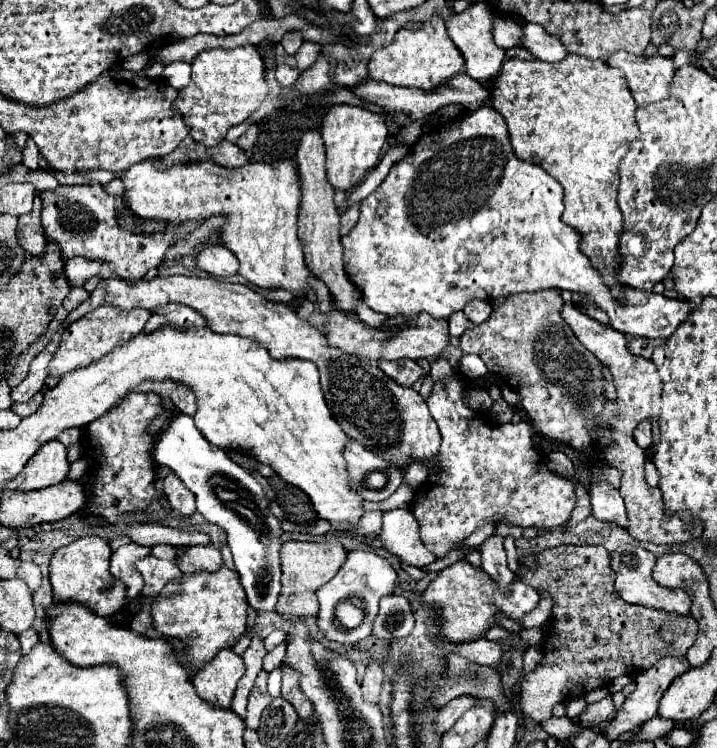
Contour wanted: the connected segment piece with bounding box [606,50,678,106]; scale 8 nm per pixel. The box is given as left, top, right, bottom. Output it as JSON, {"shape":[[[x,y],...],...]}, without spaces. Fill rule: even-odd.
{"shape":[[[618,50],[606,60],[606,64],[624,70],[626,82],[638,106],[668,98],[670,86],[678,72],[672,58],[664,58],[660,54],[634,56],[624,50]]]}

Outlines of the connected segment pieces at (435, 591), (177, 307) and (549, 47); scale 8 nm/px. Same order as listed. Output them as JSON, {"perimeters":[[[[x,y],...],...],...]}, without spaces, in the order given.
{"perimeters":[[[[458,560],[456,564],[438,572],[438,576],[422,592],[422,600],[440,608],[440,624],[444,636],[454,644],[462,644],[478,640],[490,626],[496,626],[498,610],[508,618],[520,620],[526,612],[536,608],[540,594],[516,578],[516,582],[512,584],[512,594],[502,596],[502,592],[498,592],[498,586],[486,576],[486,572],[470,566],[466,560]]],[[[168,304],[166,308],[152,310],[154,314],[164,314],[168,318],[168,324],[198,324],[198,328],[206,326],[206,320],[198,316],[192,308],[186,308],[184,304]]],[[[524,24],[524,48],[530,50],[536,58],[546,62],[560,62],[568,56],[558,36],[550,36],[538,24]]]]}

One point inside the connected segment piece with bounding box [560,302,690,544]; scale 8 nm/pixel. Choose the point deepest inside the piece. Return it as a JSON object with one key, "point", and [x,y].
{"point":[638,384]}

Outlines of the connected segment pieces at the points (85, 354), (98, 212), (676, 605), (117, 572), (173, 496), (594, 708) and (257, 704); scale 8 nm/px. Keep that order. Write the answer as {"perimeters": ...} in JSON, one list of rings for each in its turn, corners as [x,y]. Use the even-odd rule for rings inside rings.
{"perimeters":[[[[108,304],[88,312],[86,316],[82,316],[74,324],[70,324],[70,328],[66,328],[60,348],[54,354],[54,360],[50,362],[48,374],[60,378],[60,376],[64,376],[64,372],[70,372],[74,368],[86,366],[90,362],[102,358],[106,352],[110,352],[110,348],[116,348],[116,344],[124,344],[126,340],[130,340],[130,336],[136,336],[144,328],[144,324],[148,322],[150,316],[152,316],[152,312],[144,310],[144,308],[122,310],[118,306],[108,306]]],[[[100,184],[94,186],[58,186],[50,192],[42,192],[42,226],[50,242],[56,242],[62,248],[64,258],[84,256],[90,260],[104,260],[110,264],[110,270],[118,278],[136,282],[146,276],[148,270],[158,268],[166,248],[170,246],[176,224],[168,224],[166,232],[140,236],[130,234],[118,226],[116,220],[116,198],[106,194]]],[[[622,544],[610,554],[610,566],[616,574],[616,592],[628,602],[628,604],[640,604],[640,606],[652,606],[662,608],[666,612],[676,614],[688,614],[690,612],[690,596],[682,588],[664,588],[654,582],[652,568],[656,564],[656,558],[652,552],[634,546],[634,544]]],[[[126,544],[126,546],[120,546],[114,554],[112,554],[112,560],[110,560],[110,572],[114,578],[122,580],[126,584],[126,590],[128,590],[128,598],[136,598],[140,592],[142,592],[142,586],[144,586],[144,580],[142,576],[134,570],[134,564],[138,560],[142,560],[144,556],[150,554],[150,548],[148,546],[140,546],[140,544]]],[[[168,474],[164,478],[164,494],[170,502],[170,506],[182,514],[182,518],[192,516],[196,512],[196,504],[194,504],[194,494],[182,484],[182,480],[178,480],[178,476]]],[[[606,696],[606,698],[600,700],[600,702],[588,704],[588,708],[582,712],[582,716],[578,716],[578,724],[580,724],[582,728],[596,728],[596,726],[604,724],[606,720],[610,720],[612,712],[614,712],[612,696]]],[[[262,670],[258,676],[256,676],[256,682],[254,682],[254,688],[248,696],[248,716],[246,716],[246,726],[248,728],[258,728],[260,724],[260,714],[262,710],[270,704],[270,694],[266,690],[266,678],[268,678],[268,672]]]]}

